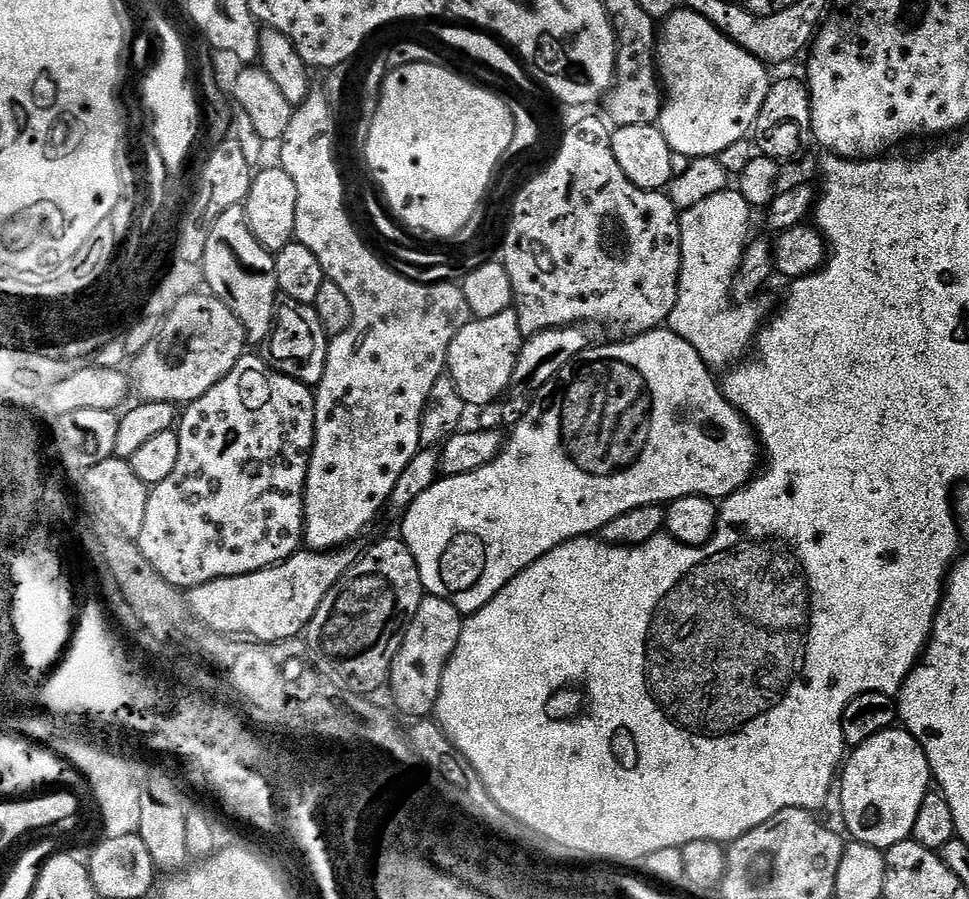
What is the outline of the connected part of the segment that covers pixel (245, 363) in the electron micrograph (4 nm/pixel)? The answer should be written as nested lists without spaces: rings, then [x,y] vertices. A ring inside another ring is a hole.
[[[246,354],[236,363],[234,370],[226,374],[202,398],[183,409],[178,420],[180,441],[178,442],[178,463],[166,482],[151,485],[146,502],[146,518],[138,537],[140,553],[154,566],[166,582],[175,588],[187,590],[197,588],[218,578],[230,578],[269,568],[271,564],[281,564],[301,547],[304,538],[304,483],[308,477],[308,459],[312,456],[312,444],[316,441],[316,397],[309,385],[298,382],[286,374],[273,370],[263,359]]]

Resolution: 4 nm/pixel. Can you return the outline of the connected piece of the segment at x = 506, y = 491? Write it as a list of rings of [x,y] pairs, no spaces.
[[[664,326],[654,328],[651,332],[643,332],[640,336],[620,338],[617,344],[600,344],[597,348],[585,348],[560,371],[554,387],[541,388],[535,393],[533,400],[536,401],[529,406],[528,413],[517,422],[512,437],[507,437],[494,462],[470,474],[437,479],[436,483],[426,490],[426,494],[419,496],[408,507],[408,511],[403,513],[402,539],[410,554],[414,554],[414,562],[418,562],[418,574],[422,578],[425,593],[450,602],[461,614],[471,614],[482,610],[482,606],[486,606],[486,602],[490,602],[490,598],[494,598],[498,590],[505,588],[519,572],[526,570],[526,566],[538,562],[538,558],[554,550],[554,546],[579,536],[599,534],[606,522],[618,518],[618,514],[626,514],[626,510],[638,510],[638,506],[651,504],[667,506],[683,496],[706,496],[713,502],[720,502],[726,496],[733,496],[739,488],[745,488],[749,480],[757,475],[756,455],[761,455],[762,448],[752,425],[725,398],[718,380],[711,375],[715,376],[698,354],[698,350],[694,350],[690,342],[686,342],[676,332]]]

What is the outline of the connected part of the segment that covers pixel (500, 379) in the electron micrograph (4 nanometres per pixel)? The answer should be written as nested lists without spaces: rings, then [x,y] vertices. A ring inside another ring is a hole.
[[[515,310],[494,314],[494,318],[472,318],[461,326],[458,334],[454,334],[454,342],[450,342],[446,372],[454,386],[458,386],[458,394],[462,394],[465,405],[484,408],[511,389],[514,366],[525,339],[520,333]]]

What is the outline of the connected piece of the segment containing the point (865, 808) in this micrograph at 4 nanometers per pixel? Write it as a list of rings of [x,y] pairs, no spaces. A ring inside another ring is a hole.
[[[893,726],[882,730],[882,734],[874,734],[874,738],[866,738],[862,746],[847,753],[838,776],[840,812],[844,815],[845,826],[848,827],[847,835],[855,843],[874,846],[881,850],[898,846],[898,842],[911,837],[914,822],[918,818],[918,806],[922,806],[922,798],[926,798],[932,783],[932,771],[926,754],[919,742],[905,728]]]

